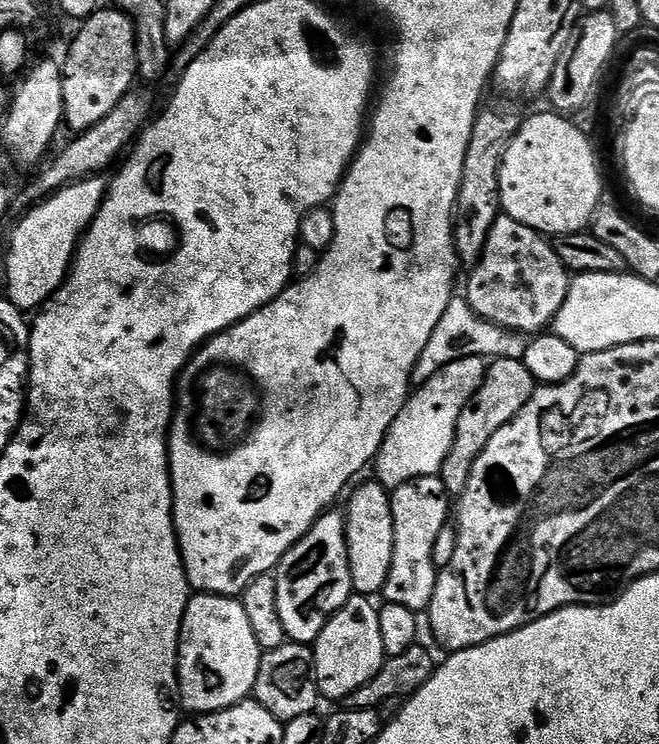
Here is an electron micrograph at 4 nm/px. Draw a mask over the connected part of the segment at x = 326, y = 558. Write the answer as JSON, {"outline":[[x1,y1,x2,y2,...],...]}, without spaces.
{"outline":[[329,510,323,512,310,526,298,543,280,560,274,569,274,575,278,582,278,614,282,614,282,626,286,626,286,634,293,644,315,645,318,634,326,626,326,622,354,594,352,579,350,578,350,566,348,565,348,543,344,533,343,511]]}

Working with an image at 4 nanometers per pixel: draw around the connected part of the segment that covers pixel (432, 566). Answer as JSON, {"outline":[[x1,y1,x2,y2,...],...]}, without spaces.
{"outline":[[439,475,414,478,391,489,392,517,394,518,394,558,390,574,384,583,383,599,394,606,406,606,411,612,427,612,434,598,438,563,436,543,444,532,444,523,450,520,448,488]]}

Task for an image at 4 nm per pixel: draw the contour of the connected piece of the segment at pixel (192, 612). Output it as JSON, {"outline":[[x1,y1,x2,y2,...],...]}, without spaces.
{"outline":[[196,594,186,606,186,614,180,631,180,691,178,700,189,708,189,713,203,714,217,712,247,700,253,695,262,649,258,646,258,638,254,638,254,629,246,618,246,610,242,610,239,599,230,596,210,596]]}

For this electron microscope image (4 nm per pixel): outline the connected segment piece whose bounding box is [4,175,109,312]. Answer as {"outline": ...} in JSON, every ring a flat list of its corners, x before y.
{"outline":[[103,175,88,176,76,184,67,184,17,219,20,221,8,240,8,277,4,284,8,287,7,299,20,311,37,311,67,280,76,249,108,192,109,181,104,179]]}

